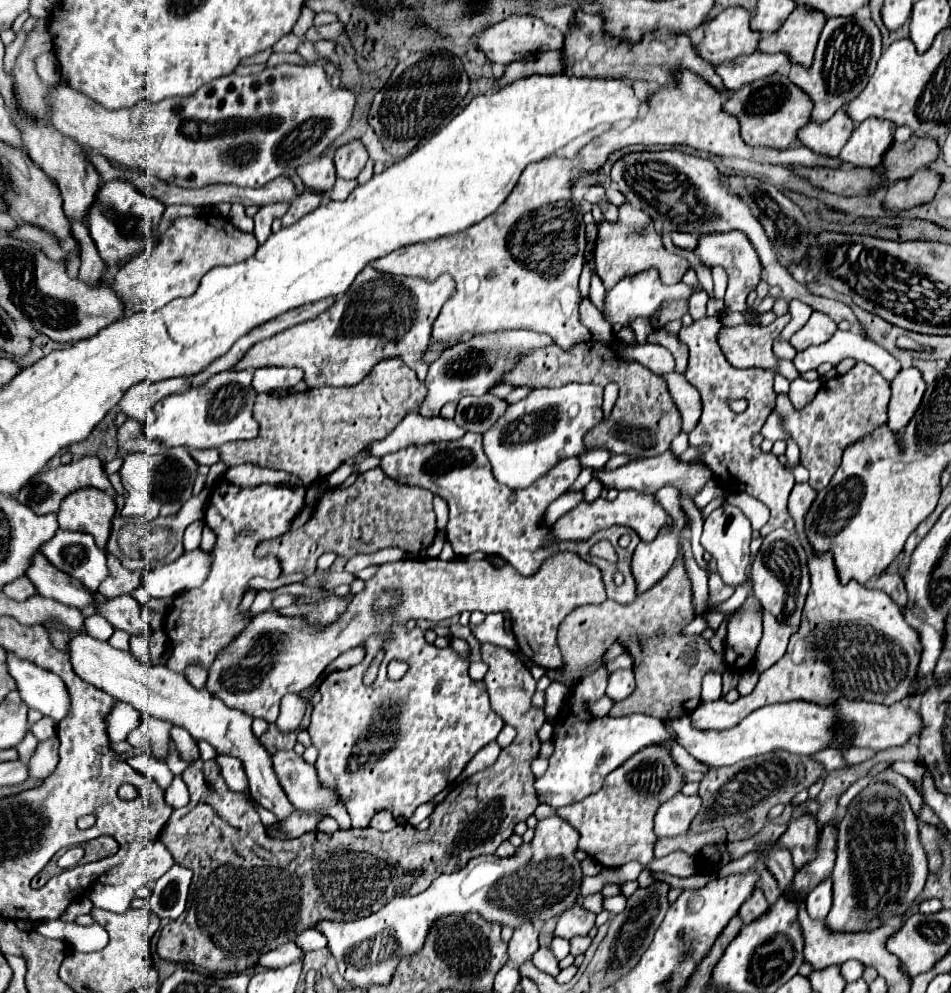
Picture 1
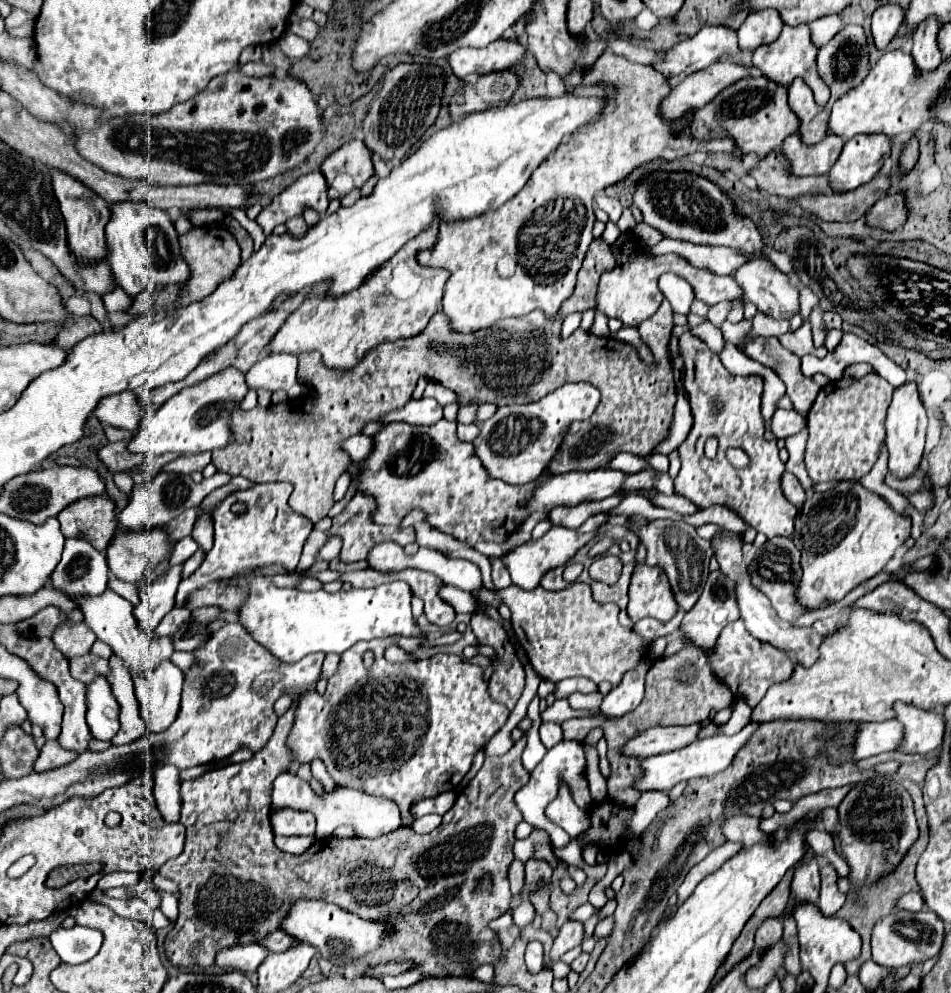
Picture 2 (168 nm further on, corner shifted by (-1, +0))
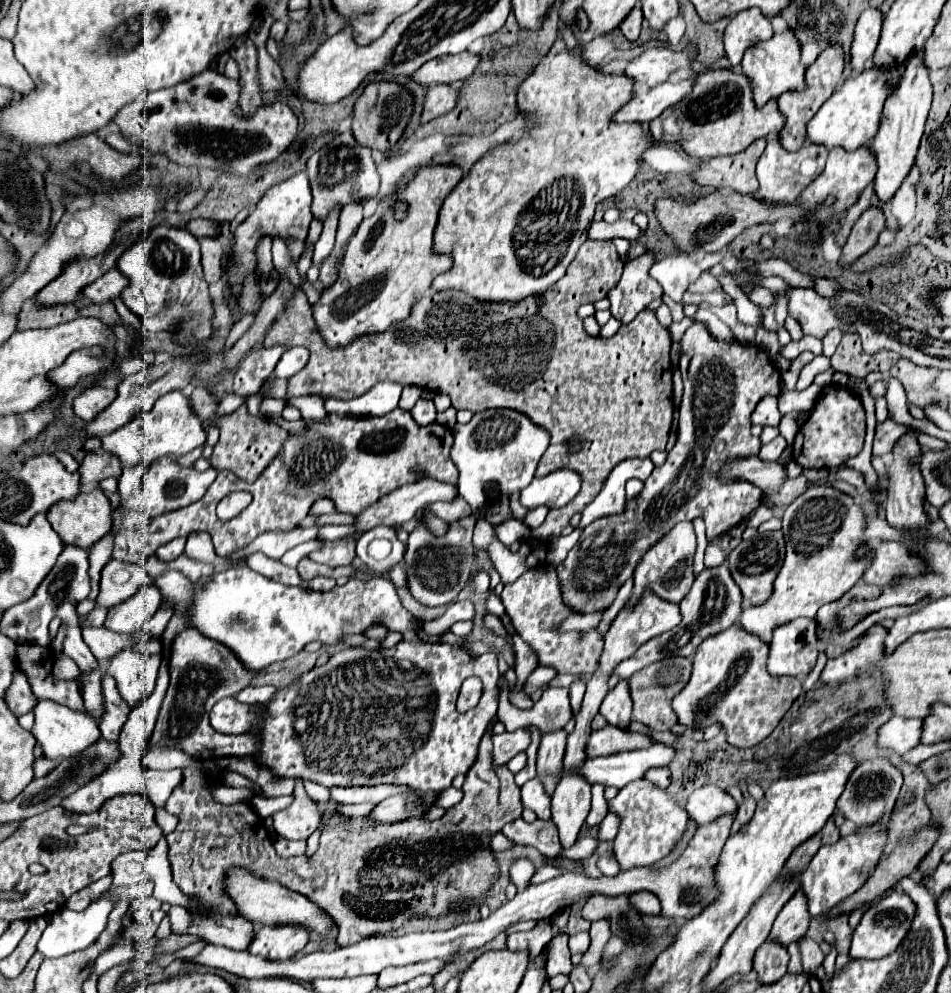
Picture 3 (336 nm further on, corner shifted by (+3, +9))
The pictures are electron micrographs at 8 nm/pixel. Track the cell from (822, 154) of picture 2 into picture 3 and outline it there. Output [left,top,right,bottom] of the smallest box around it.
[752,137,828,203]

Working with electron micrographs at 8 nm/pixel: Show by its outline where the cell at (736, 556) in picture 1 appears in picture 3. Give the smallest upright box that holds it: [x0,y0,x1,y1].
[768,619,818,679]

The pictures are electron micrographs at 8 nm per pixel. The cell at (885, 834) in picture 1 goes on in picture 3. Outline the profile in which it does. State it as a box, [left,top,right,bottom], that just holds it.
[836,757,902,827]

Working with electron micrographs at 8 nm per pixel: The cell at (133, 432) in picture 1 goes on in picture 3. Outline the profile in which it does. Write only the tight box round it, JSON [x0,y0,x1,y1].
[78,453,122,493]

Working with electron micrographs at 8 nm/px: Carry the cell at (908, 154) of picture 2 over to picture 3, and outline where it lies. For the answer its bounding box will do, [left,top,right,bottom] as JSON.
[870,53,932,203]

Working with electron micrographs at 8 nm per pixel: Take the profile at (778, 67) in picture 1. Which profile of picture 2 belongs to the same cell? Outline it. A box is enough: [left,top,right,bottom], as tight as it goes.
[662,62,752,118]

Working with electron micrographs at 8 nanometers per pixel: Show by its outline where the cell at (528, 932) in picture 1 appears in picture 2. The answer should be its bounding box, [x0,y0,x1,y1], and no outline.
[512,898,536,930]

